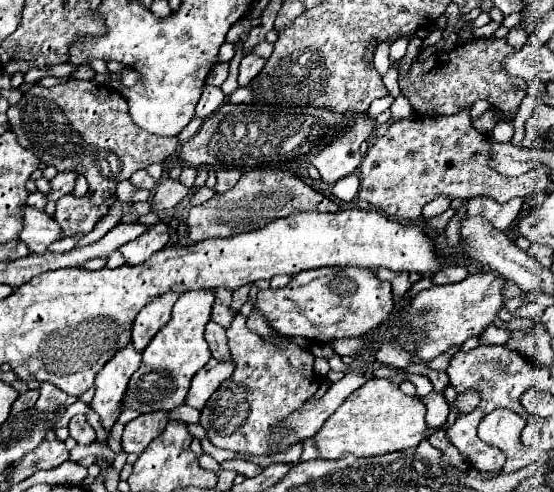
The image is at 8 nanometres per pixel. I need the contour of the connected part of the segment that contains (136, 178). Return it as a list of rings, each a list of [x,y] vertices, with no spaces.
[[[137,170],[137,172],[131,176],[131,182],[133,182],[133,186],[137,186],[137,188],[145,188],[145,190],[153,190],[153,188],[155,188],[155,182],[153,182],[153,178],[147,174],[147,170]]]

